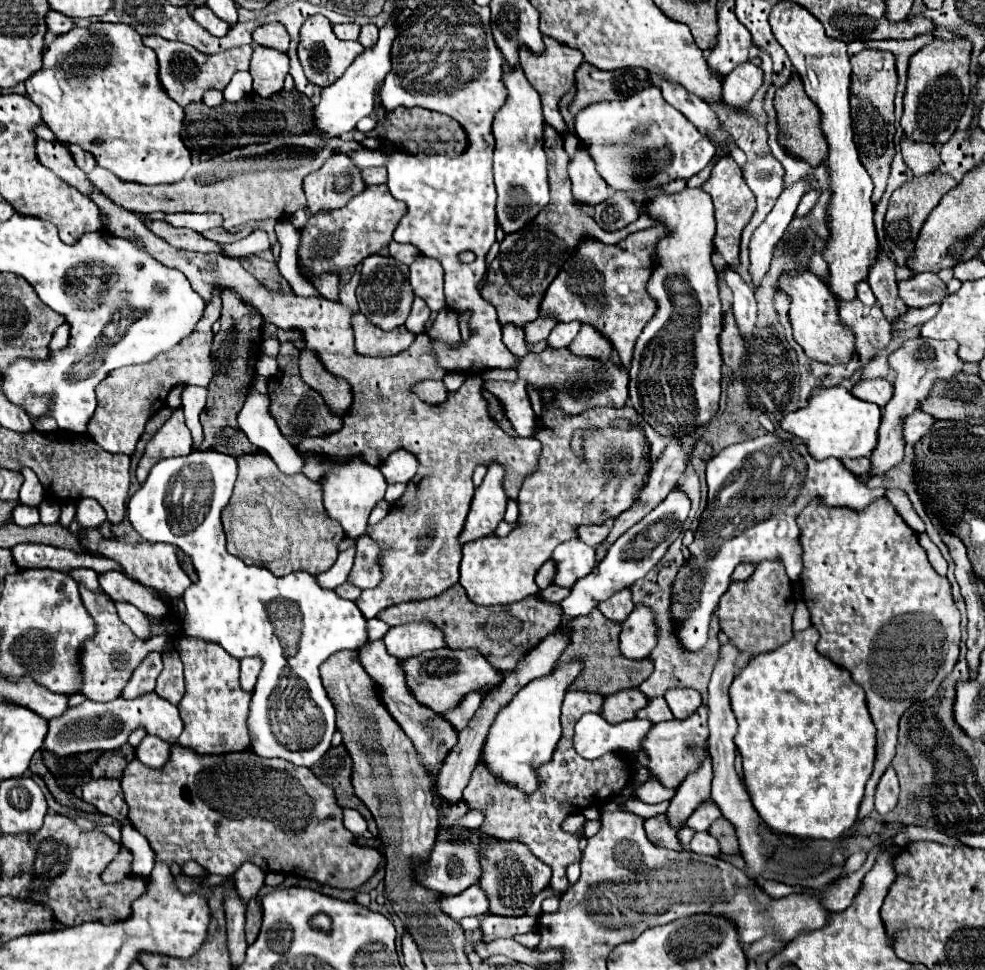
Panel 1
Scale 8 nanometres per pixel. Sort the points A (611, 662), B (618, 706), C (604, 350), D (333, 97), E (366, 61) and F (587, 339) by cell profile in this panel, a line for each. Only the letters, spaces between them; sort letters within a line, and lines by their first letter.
A
B
C F
D E

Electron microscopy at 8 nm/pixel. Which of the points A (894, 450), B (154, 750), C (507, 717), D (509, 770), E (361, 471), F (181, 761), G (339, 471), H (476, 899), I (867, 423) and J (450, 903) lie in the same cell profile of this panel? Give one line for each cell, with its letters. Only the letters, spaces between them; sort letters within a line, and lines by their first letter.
A
B
C D
E G
F
H J
I

